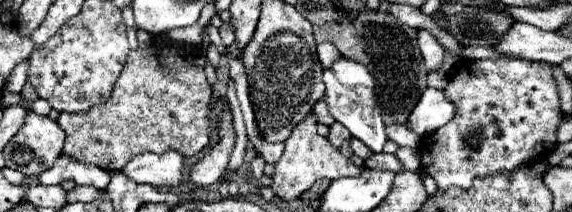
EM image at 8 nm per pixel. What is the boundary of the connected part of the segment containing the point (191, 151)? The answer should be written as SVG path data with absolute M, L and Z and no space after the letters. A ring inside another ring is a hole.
M152 45L146 49L130 51L128 63L122 69L118 83L114 85L112 97L104 105L96 105L86 113L60 113L58 125L66 133L66 143L62 155L72 157L80 163L90 163L102 167L106 171L120 171L124 165L138 153L164 153L164 151L180 151L186 157L194 157L210 145L212 129L210 129L210 99L212 89L206 81L204 69L192 67L190 59L194 53L190 49L180 49L176 45Z

